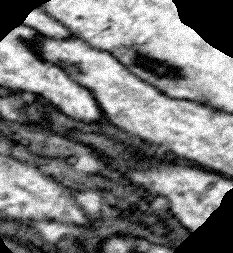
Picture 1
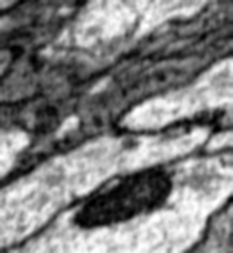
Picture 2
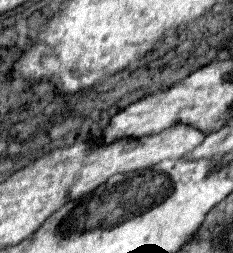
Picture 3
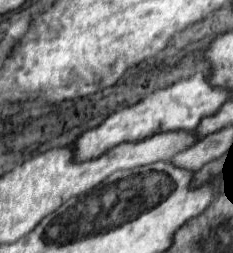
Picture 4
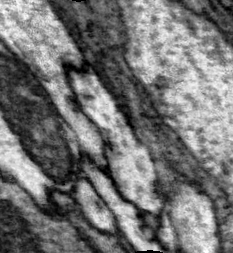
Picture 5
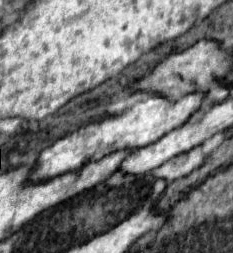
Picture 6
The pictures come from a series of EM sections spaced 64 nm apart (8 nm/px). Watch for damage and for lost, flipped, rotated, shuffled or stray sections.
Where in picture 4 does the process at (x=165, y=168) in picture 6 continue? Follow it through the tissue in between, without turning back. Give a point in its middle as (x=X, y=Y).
(x=215, y=146)

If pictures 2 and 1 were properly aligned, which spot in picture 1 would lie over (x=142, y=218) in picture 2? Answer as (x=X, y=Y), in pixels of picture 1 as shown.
(x=172, y=49)

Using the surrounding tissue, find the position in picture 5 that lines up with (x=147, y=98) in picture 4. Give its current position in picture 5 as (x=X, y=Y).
(x=148, y=154)

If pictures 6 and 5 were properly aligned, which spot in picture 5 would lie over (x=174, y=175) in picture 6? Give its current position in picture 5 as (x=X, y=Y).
(x=73, y=188)

